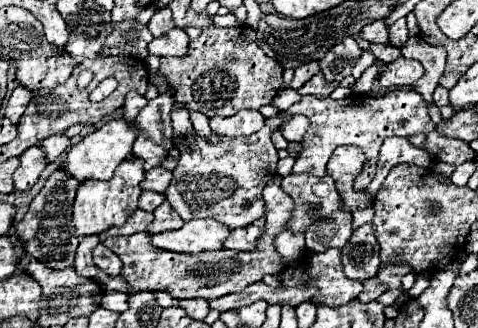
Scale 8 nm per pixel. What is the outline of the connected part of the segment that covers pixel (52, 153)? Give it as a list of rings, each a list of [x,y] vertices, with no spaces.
[[[54,134],[54,136],[46,138],[46,142],[42,142],[40,146],[44,148],[46,158],[52,162],[52,160],[56,160],[62,152],[66,152],[66,150],[70,148],[70,138],[66,138],[64,134]]]

